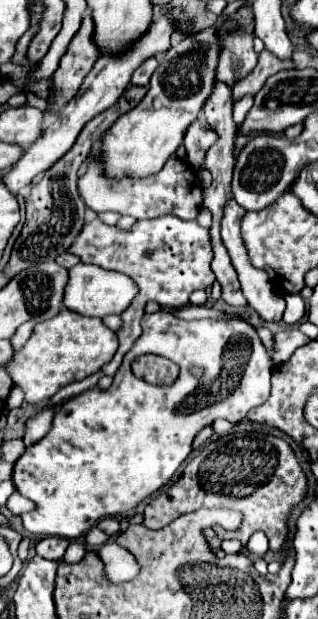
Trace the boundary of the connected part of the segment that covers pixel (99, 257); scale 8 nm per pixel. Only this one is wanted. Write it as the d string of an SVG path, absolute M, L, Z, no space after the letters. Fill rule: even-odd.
M157 217L157 219L149 219L149 221L137 221L129 233L121 233L117 227L109 227L109 225L101 223L99 219L95 219L85 225L85 229L79 233L77 241L69 247L69 253L81 257L83 263L93 263L103 269L111 269L111 271L129 275L139 285L139 295L133 299L129 309L125 309L125 313L121 315L123 329L117 333L119 349L117 349L115 357L111 359L111 363L107 363L99 373L63 387L41 409L53 409L59 403L63 403L65 399L95 387L99 377L103 377L103 375L115 375L117 367L123 361L123 355L141 337L141 319L145 315L147 301L157 301L163 311L177 311L177 309L183 309L189 305L189 295L195 289L207 289L215 283L215 275L211 271L213 251L209 245L209 229L199 227L197 221L181 221L177 217Z

